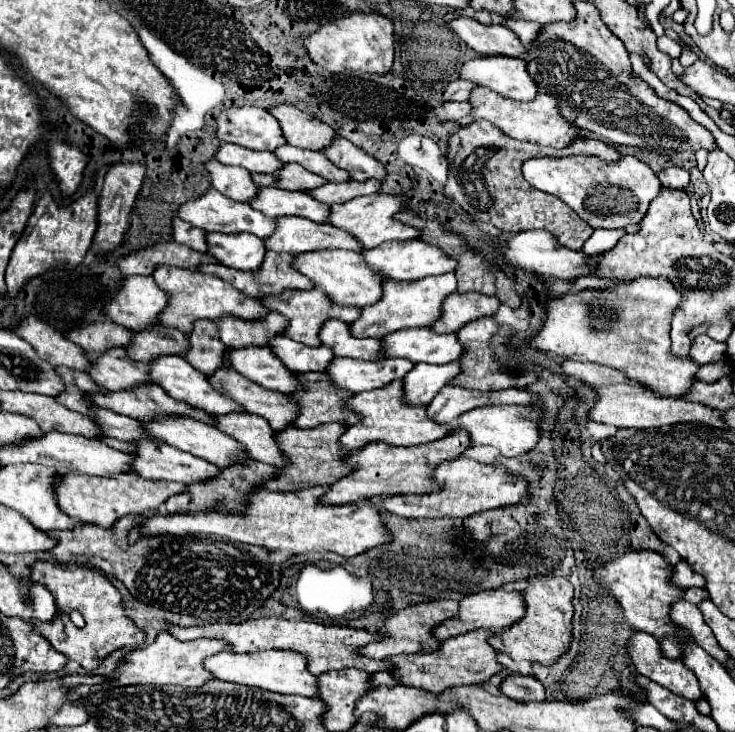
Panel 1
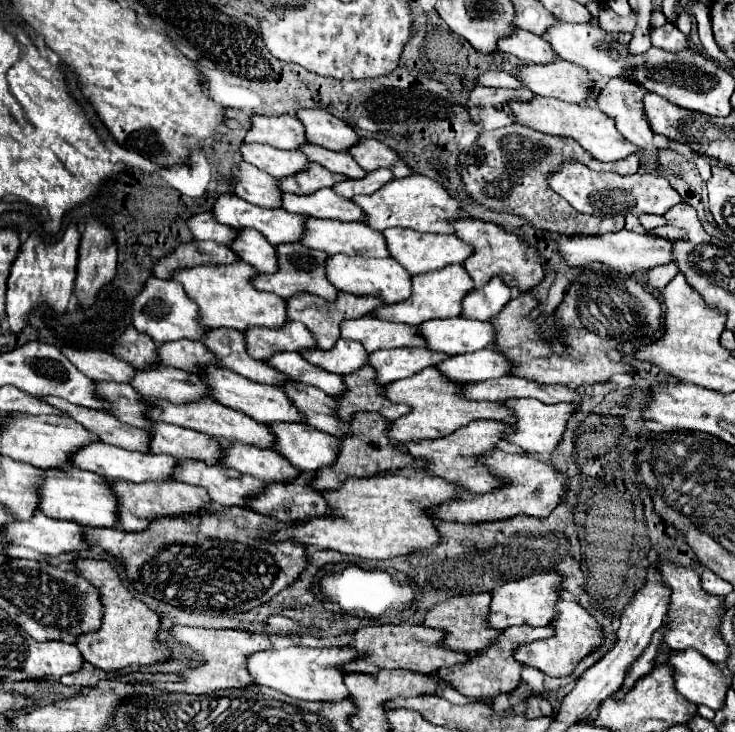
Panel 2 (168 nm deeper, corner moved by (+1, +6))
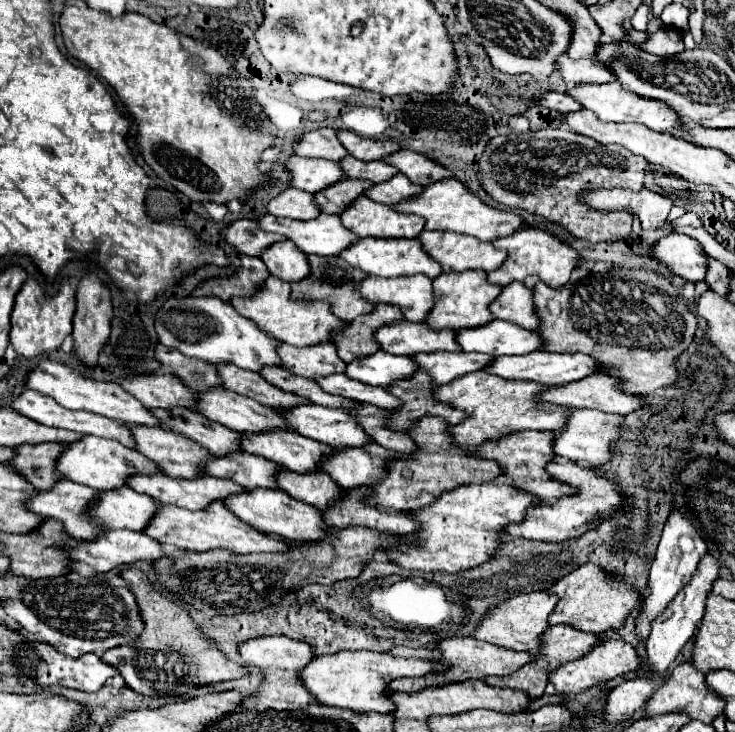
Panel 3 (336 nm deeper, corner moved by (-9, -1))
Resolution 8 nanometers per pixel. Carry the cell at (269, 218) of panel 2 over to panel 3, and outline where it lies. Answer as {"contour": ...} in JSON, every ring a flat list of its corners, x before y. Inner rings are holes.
{"contour":[[266,214,258,220,266,232,278,232,292,240,304,254,318,256,340,256,344,250,354,246,360,238,342,226,338,216,320,214,314,220,298,222,292,218,276,218]]}

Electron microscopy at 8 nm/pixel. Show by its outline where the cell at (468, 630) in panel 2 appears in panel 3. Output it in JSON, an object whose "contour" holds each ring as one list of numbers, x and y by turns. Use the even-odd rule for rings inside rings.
{"contour":[[530,592,530,594,518,594,510,598,508,602,490,608,486,618,482,620,480,628,476,630,474,638,486,640,490,644,498,644,502,648,512,648,512,650,528,650,534,652,540,646,542,634,550,628,548,616,558,604,558,596,550,592]]}

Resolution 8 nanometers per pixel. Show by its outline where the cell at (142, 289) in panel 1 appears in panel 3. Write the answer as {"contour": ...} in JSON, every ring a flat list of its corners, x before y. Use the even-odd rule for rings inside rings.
{"contour":[[168,298,156,314,156,332,160,344,178,350,192,358,202,358,212,364,236,364,250,372,260,372,264,366,282,366,278,356,280,340,260,330,254,320,240,316,230,304,218,298]]}

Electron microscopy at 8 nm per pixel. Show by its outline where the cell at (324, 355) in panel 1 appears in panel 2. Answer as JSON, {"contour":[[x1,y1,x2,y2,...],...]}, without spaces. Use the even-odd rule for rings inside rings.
{"contour":[[338,339,336,345,328,351,302,349,298,353,308,363,322,367,336,375,342,375,344,371,358,371,362,365,366,365,366,357,368,357,368,351,364,351,364,347,360,347,360,343,348,341,348,339]]}

